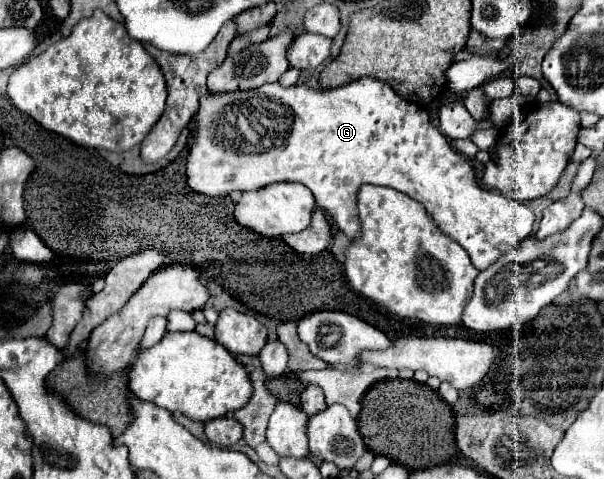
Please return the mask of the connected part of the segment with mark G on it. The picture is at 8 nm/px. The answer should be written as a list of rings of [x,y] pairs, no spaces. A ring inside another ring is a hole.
[[[359,78],[331,90],[313,90],[305,84],[283,88],[275,82],[245,92],[207,92],[199,100],[199,110],[189,130],[193,140],[187,156],[187,184],[195,192],[225,196],[233,190],[259,190],[273,182],[301,182],[313,192],[317,206],[329,212],[337,228],[343,230],[351,242],[361,236],[355,198],[363,184],[389,186],[421,202],[439,230],[467,250],[477,270],[489,268],[505,252],[517,248],[533,230],[535,214],[529,206],[495,190],[485,190],[475,178],[473,164],[453,152],[447,138],[431,126],[429,114],[403,100],[389,84],[377,78]]]

